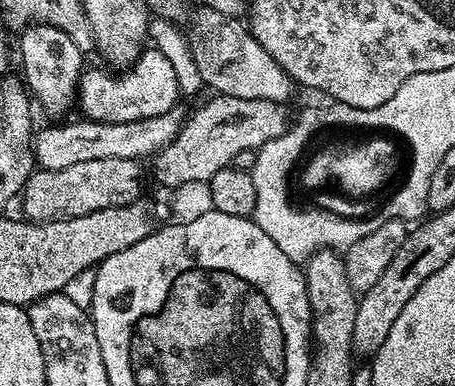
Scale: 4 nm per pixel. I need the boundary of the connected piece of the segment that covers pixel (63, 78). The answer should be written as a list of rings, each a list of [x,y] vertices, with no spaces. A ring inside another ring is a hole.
[[[31,24],[20,33],[21,36],[21,68],[25,71],[23,83],[36,107],[49,116],[61,118],[69,107],[74,107],[79,96],[79,85],[83,71],[83,54],[63,30],[46,24]]]

